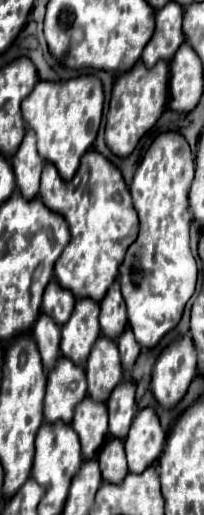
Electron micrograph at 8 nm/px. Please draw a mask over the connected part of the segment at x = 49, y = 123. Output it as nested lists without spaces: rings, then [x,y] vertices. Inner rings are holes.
[[[79,75],[69,81],[37,81],[35,89],[21,105],[23,119],[37,133],[37,149],[45,161],[51,161],[59,175],[69,181],[81,161],[81,155],[93,147],[103,113],[103,85],[95,75]]]

